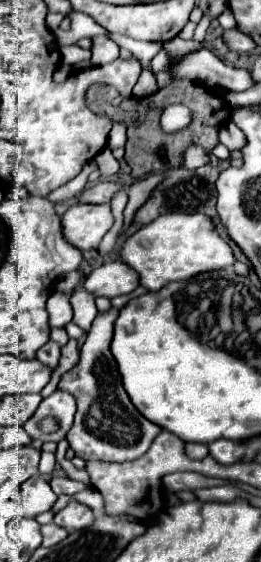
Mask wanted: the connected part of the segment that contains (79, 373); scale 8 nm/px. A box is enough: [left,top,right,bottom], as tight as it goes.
[58,308,162,462]

